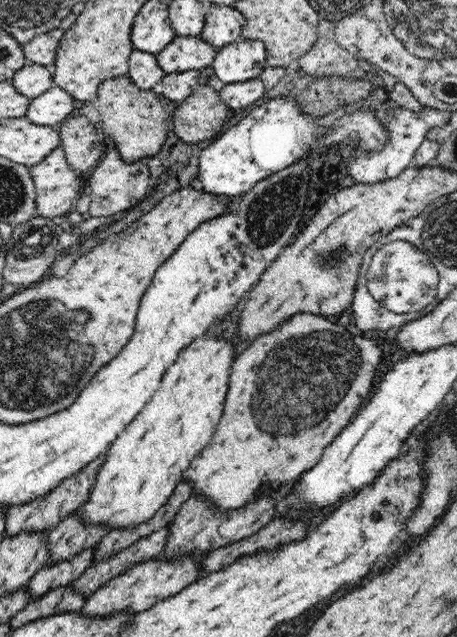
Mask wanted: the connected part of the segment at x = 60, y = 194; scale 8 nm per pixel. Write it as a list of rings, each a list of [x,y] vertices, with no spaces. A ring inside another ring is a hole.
[[[58,146],[50,155],[40,163],[30,168],[36,189],[37,215],[43,218],[65,217],[74,210],[74,205],[79,198],[80,189],[83,187],[81,174],[69,166],[64,148]]]

